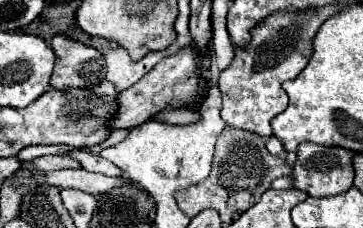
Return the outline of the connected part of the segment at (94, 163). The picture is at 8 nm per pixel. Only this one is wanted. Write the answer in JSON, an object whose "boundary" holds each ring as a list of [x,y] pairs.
{"boundary":[[[73,150],[73,152],[69,152],[69,156],[79,160],[83,164],[83,168],[89,172],[99,172],[105,176],[123,176],[123,170],[119,170],[117,166],[113,166],[109,160],[105,160],[101,156],[93,156],[83,150]]]}

